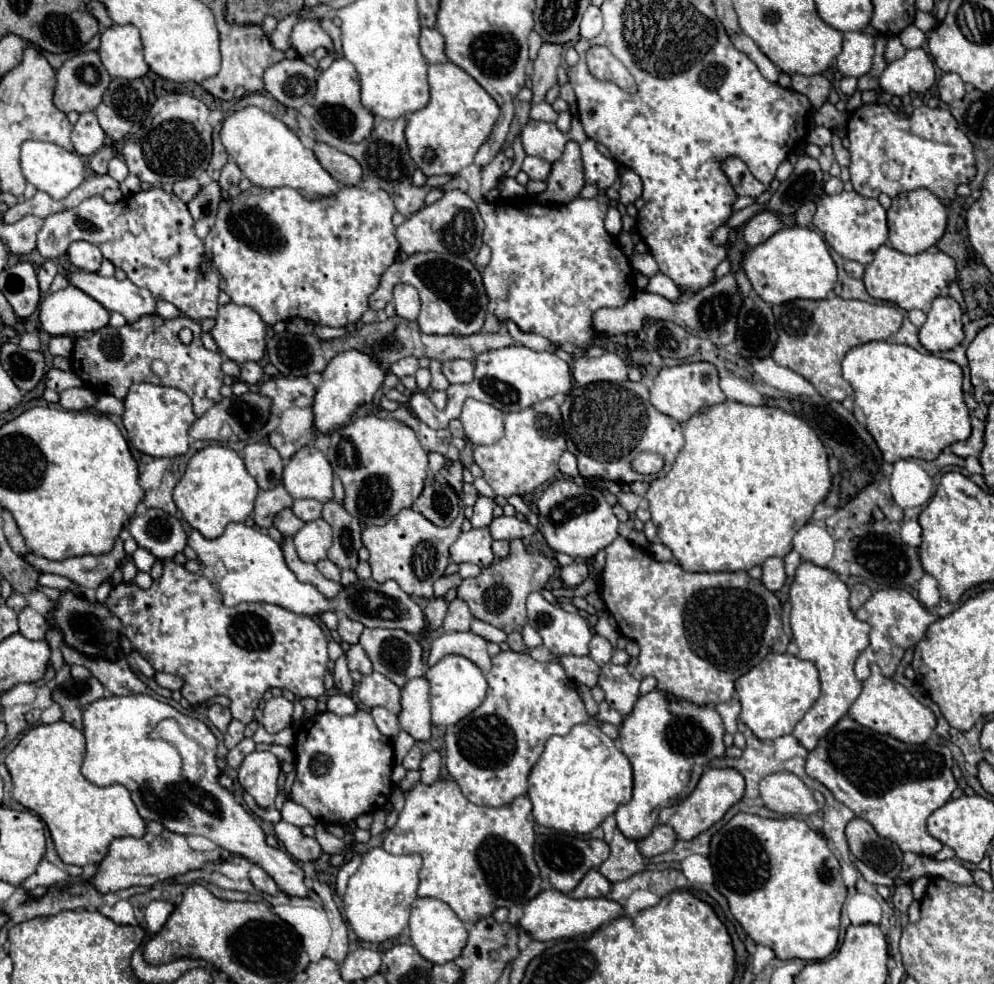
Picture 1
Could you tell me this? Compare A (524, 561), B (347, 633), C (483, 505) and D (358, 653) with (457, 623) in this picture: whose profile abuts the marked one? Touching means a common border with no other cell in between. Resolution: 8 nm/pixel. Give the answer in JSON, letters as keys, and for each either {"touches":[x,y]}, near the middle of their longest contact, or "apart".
{"A":{"touches":[466,605]},"B":"apart","C":"apart","D":"apart"}

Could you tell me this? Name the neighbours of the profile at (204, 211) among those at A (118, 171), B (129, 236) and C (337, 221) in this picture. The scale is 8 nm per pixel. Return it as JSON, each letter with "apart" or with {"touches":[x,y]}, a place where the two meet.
{"A":"apart","B":{"touches":[193,222]},"C":{"touches":[215,220]}}

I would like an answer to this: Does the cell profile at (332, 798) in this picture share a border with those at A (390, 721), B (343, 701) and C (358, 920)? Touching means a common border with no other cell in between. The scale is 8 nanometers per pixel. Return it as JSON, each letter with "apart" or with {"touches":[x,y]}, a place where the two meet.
{"A":{"touches":[377,727]},"B":{"touches":[342,715]},"C":"apart"}

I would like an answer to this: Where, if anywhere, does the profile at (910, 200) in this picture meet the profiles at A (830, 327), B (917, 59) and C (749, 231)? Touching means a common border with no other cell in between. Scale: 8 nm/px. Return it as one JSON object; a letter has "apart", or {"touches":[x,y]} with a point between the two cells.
{"A":"apart","B":"apart","C":"apart"}

